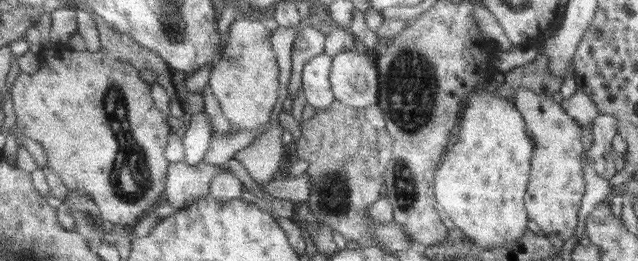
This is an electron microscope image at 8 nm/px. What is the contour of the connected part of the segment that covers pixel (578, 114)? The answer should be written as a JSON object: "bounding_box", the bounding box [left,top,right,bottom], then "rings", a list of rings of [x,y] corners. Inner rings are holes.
{"bounding_box":[560,89,598,143],"rings":[[[577,89],[569,98],[564,98],[560,105],[562,111],[578,122],[581,129],[584,129],[581,137],[584,137],[588,143],[592,143],[593,120],[598,116],[594,101],[584,91]]]}

